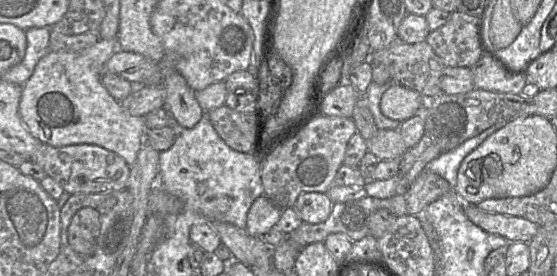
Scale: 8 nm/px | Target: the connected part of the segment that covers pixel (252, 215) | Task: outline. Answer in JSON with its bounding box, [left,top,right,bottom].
[246,195,282,237]

